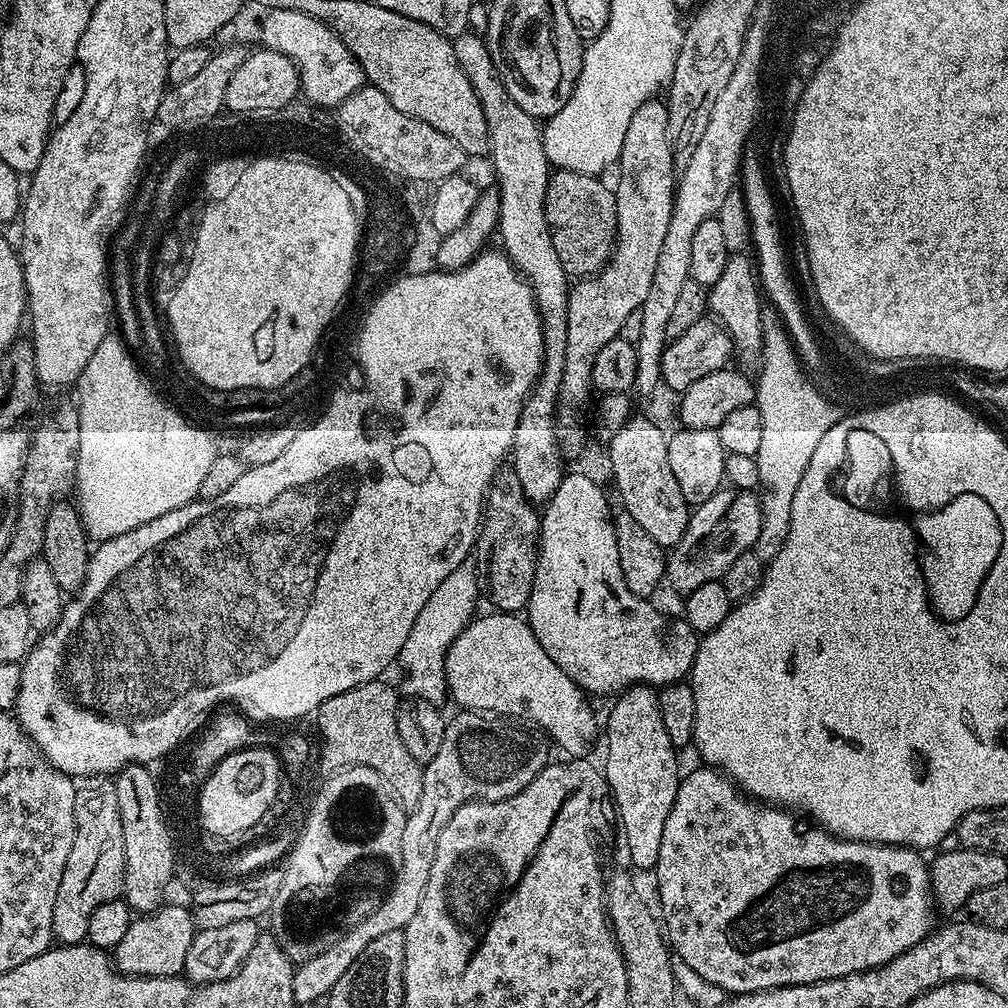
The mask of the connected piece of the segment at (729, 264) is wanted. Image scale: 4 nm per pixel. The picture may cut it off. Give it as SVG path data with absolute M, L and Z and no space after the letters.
M744 254L729 255L722 276L710 288L708 294L708 312L724 325L732 336L732 342L738 356L748 364L756 364L764 347L762 334L762 288L758 283L758 272L753 261Z

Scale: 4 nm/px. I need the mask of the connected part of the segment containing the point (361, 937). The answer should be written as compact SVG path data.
M460 710L457 713L453 720L451 717L445 723L442 747L438 749L438 754L434 754L434 758L423 765L422 798L418 798L418 806L405 815L400 864L396 867L390 887L360 924L347 929L338 942L293 971L292 985L297 1005L323 1001L332 991L334 982L338 982L338 978L350 970L371 940L382 938L382 934L403 930L410 918L418 914L418 902L422 902L422 894L426 894L426 882L430 882L430 866L434 866L436 843L454 810L471 800L510 798L530 786L530 782L534 782L536 775L549 763L550 744L539 731L496 714L471 710Z

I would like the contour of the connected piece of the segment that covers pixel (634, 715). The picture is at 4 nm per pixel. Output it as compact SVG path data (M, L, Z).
M633 684L619 693L611 704L612 709L608 712L608 753L604 756L602 776L608 781L611 799L616 799L616 808L620 811L624 844L633 864L631 867L652 870L662 846L662 826L666 826L670 806L674 806L682 779L682 772L676 769L677 749L670 742L670 734L666 734L655 687Z

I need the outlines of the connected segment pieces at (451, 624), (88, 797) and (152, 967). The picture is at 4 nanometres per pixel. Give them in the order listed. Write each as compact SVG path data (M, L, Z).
M465 562L458 566L458 570L454 570L454 574L444 579L438 590L430 594L430 598L426 598L426 606L422 606L400 651L398 669L400 668L401 676L398 688L405 697L413 696L437 706L443 705L443 700L448 696L448 683L444 673L446 654L454 638L458 638L458 634L462 634L465 626L472 623L477 615L476 599L479 596L482 596L482 584L478 579L477 565Z
M96 778L83 788L77 787L74 798L76 833L62 882L58 885L58 898L54 898L53 937L60 944L78 944L88 939L90 914L102 902L121 899L124 890L124 863L126 842L122 842L122 814L118 810L115 783L108 778Z
M170 904L157 908L154 914L140 914L133 919L130 930L126 930L126 938L114 949L117 972L125 976L178 976L183 973L186 954L198 929L187 907Z

